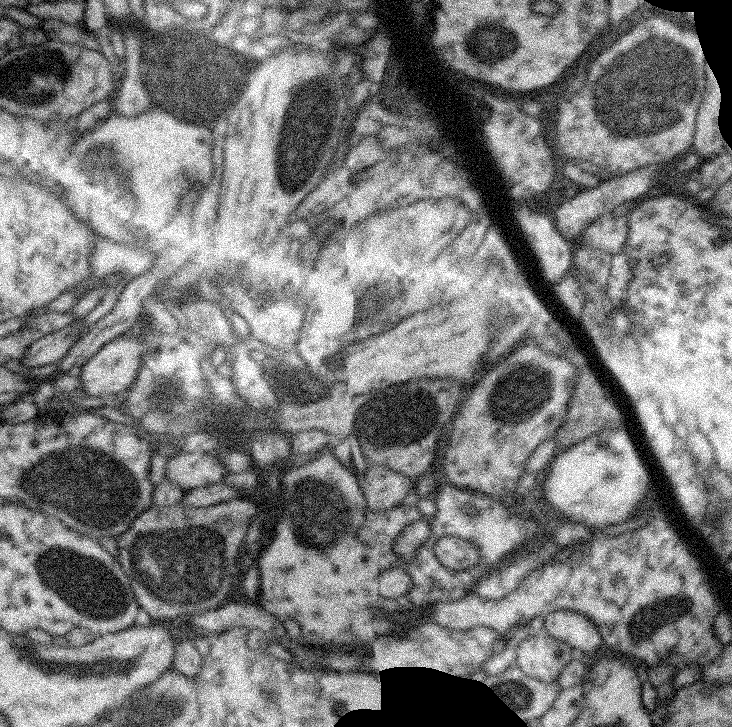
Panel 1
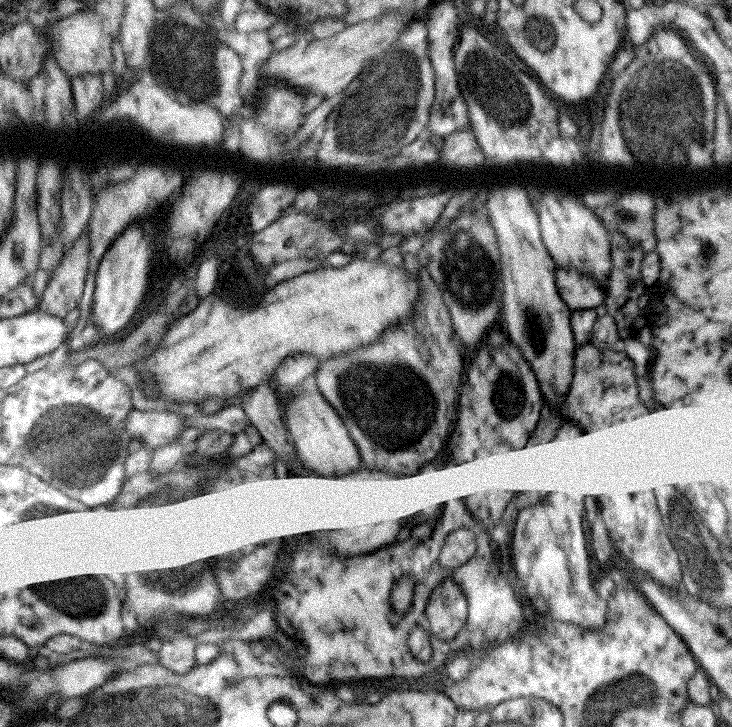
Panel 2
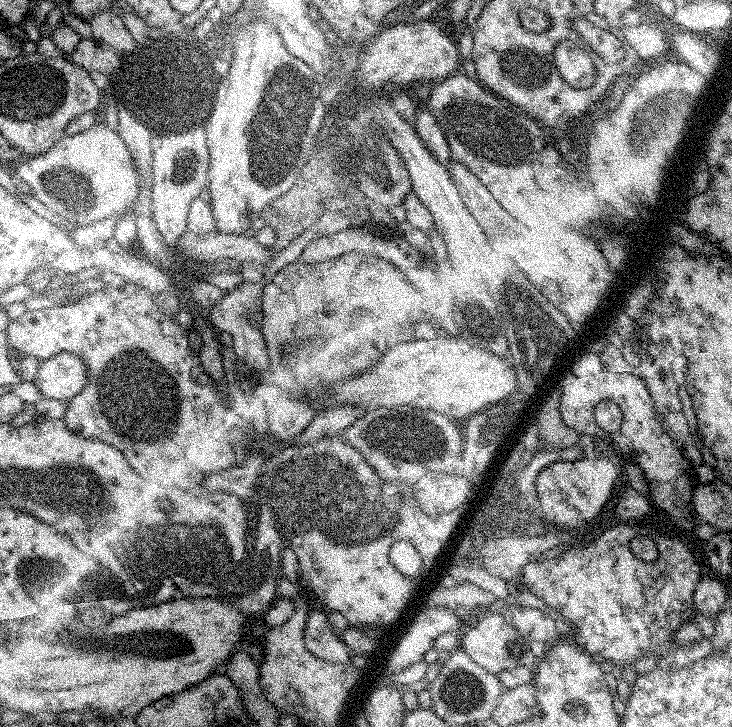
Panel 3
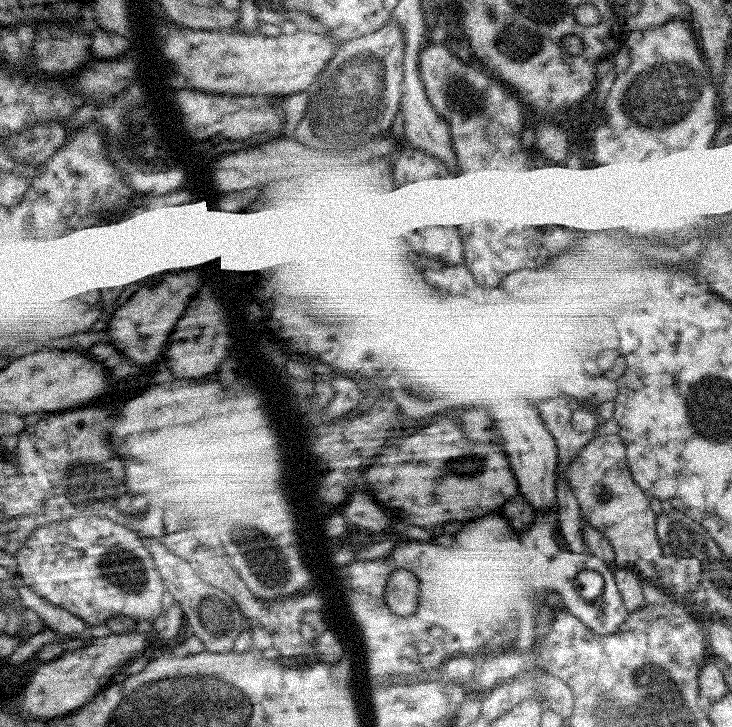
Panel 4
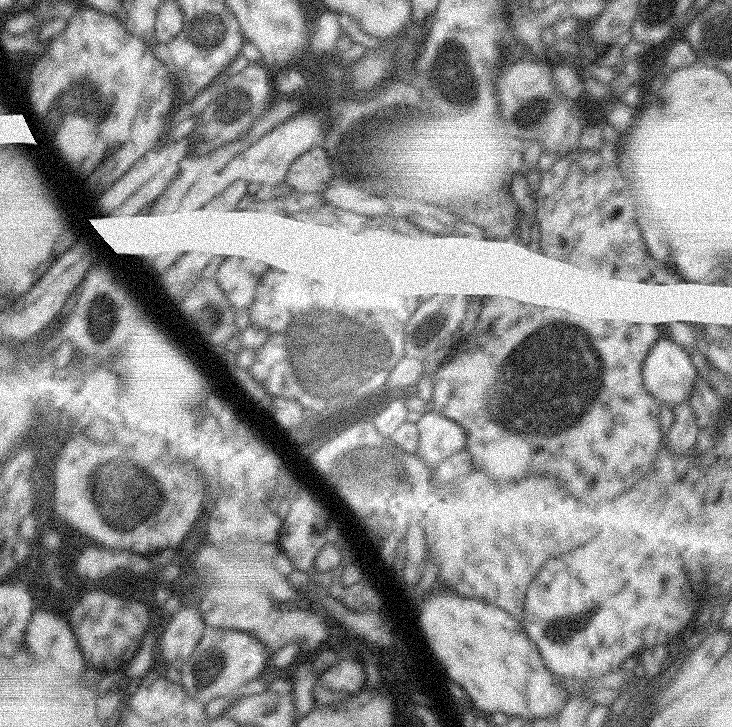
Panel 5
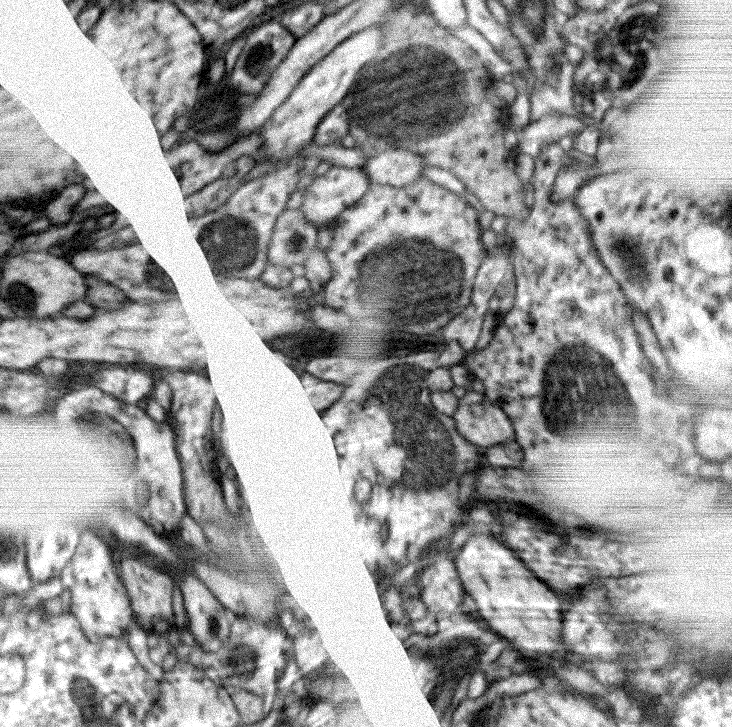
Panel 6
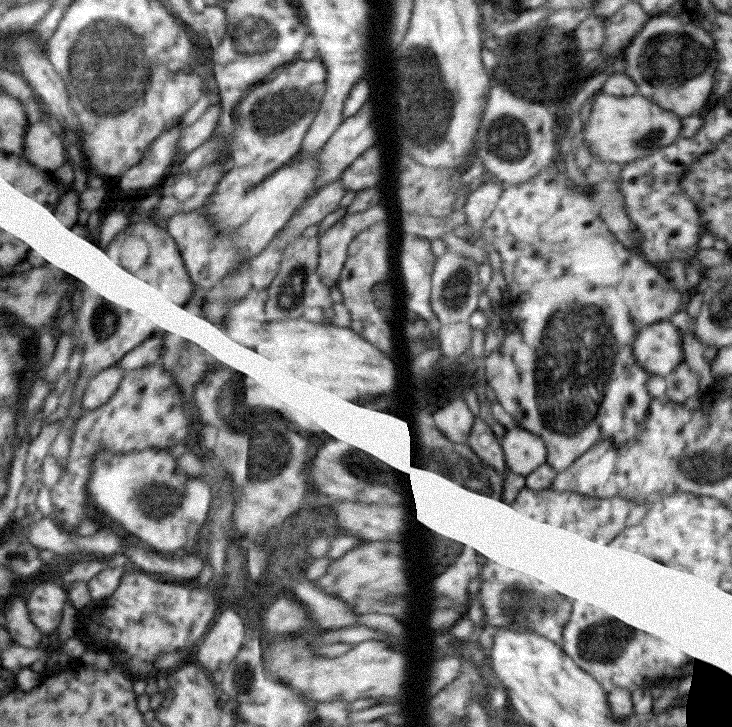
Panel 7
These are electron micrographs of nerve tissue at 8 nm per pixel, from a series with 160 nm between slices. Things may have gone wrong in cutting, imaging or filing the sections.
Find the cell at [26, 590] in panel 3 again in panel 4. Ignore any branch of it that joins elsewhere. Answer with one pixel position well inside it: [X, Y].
[90, 566]

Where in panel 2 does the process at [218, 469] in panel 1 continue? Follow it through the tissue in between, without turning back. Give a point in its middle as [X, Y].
[158, 430]

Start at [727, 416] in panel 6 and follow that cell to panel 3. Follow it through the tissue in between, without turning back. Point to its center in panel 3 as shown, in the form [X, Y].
[64, 376]

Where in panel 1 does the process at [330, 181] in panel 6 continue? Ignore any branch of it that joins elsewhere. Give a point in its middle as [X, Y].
[408, 175]

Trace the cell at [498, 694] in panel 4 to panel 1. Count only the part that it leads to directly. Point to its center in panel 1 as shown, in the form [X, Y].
[576, 631]

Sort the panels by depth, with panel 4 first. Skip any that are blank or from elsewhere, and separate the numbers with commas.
4, 2, 1, 3, 7, 5, 6

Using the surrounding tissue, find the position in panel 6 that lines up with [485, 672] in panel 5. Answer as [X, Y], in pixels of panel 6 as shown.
[526, 638]

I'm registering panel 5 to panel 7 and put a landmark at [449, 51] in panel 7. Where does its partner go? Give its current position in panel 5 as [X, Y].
[483, 43]

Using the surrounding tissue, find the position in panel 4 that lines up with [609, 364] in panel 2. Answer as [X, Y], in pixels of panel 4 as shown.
[593, 442]

